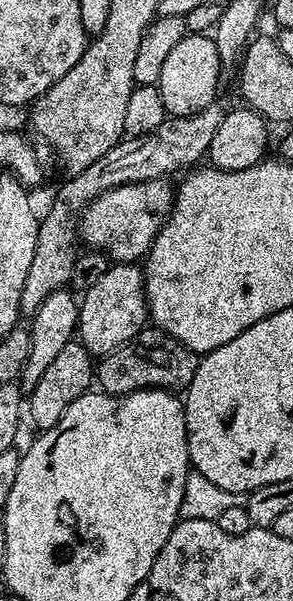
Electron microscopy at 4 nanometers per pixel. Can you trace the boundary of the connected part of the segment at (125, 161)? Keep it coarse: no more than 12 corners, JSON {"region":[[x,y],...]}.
{"region":[[220,104],[123,138],[63,179],[38,221],[20,294],[32,318],[69,285],[82,209],[108,188],[197,165]]}

